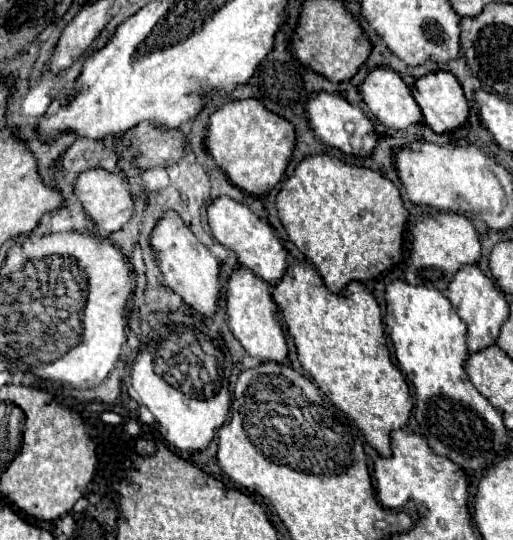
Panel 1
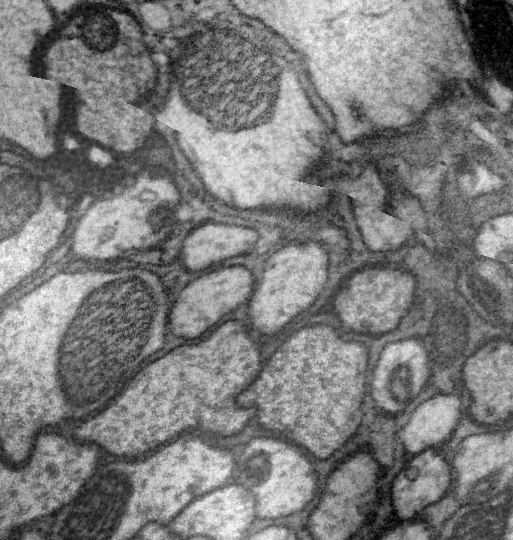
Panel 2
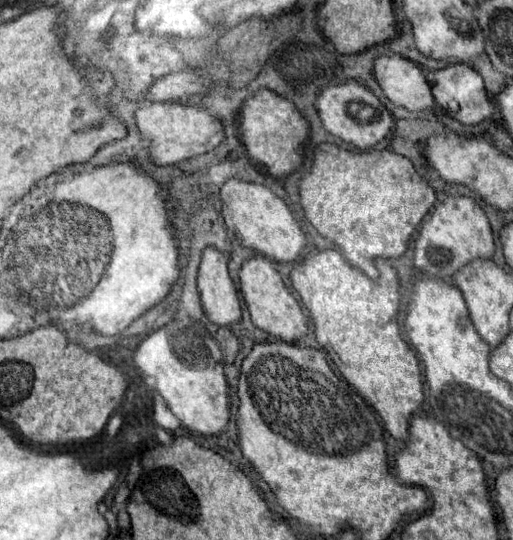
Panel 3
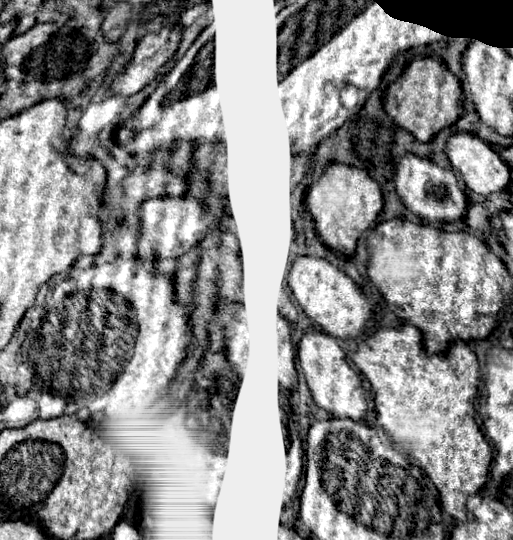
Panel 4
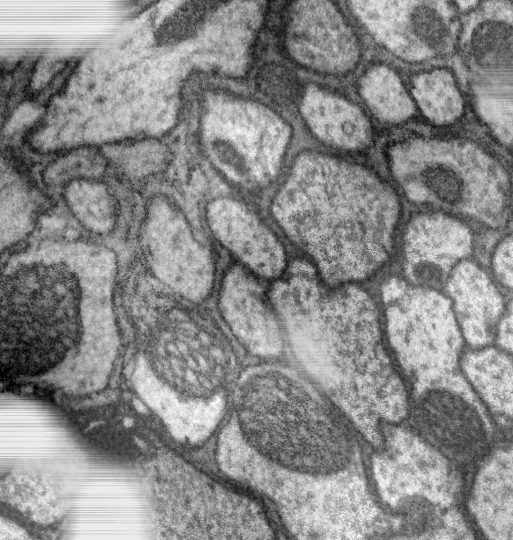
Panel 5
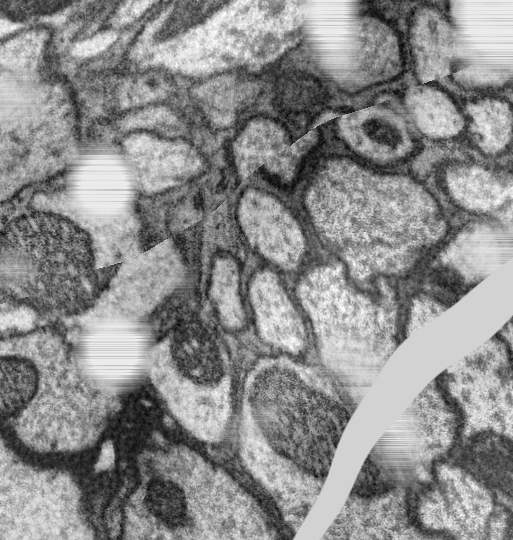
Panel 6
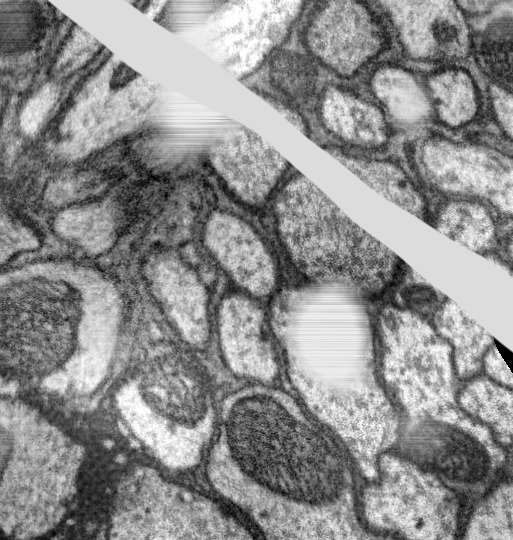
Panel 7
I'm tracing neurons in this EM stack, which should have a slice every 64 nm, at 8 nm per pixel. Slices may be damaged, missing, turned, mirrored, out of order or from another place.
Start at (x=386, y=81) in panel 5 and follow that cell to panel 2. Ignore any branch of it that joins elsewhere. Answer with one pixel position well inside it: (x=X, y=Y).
(x=431, y=423)

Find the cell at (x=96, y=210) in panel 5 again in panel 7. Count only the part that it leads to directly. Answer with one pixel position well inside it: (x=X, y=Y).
(x=92, y=225)

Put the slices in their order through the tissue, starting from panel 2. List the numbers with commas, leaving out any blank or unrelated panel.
2, 3, 6, 4, 7, 1, 5

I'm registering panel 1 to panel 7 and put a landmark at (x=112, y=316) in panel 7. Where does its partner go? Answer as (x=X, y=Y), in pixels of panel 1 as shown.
(x=128, y=294)

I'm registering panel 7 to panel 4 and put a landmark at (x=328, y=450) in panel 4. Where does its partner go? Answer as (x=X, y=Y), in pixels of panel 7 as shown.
(x=242, y=418)

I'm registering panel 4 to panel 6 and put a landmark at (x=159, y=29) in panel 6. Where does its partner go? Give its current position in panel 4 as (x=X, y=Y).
(x=181, y=83)

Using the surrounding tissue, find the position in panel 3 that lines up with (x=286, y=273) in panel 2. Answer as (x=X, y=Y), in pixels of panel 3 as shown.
(x=252, y=225)

